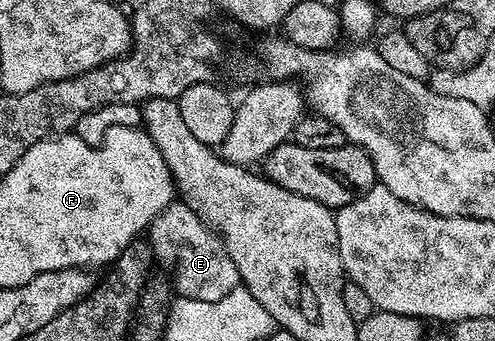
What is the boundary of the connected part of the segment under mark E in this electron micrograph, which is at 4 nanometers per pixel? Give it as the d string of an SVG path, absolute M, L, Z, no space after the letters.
M181 200L174 201L147 228L152 257L173 268L171 282L180 297L216 301L240 285L239 271L225 250L223 240L203 224L195 211Z

